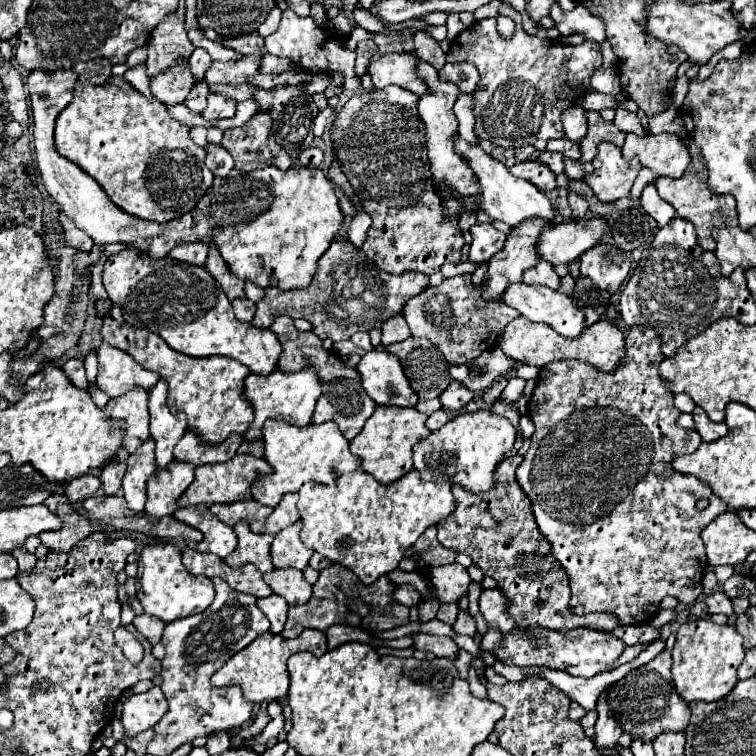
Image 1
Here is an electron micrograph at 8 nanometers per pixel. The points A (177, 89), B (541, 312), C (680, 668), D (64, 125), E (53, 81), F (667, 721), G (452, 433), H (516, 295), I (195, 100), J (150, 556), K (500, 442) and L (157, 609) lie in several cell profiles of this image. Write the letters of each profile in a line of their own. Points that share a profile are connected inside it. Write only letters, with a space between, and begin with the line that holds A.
A
B H
C
D
E
F
G K
I
J L

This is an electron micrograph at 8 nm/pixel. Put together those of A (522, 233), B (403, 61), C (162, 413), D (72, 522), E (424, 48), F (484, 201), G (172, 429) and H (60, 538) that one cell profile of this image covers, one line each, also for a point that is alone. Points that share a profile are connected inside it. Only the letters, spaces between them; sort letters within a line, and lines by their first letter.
A
B
C G
D H
E
F

